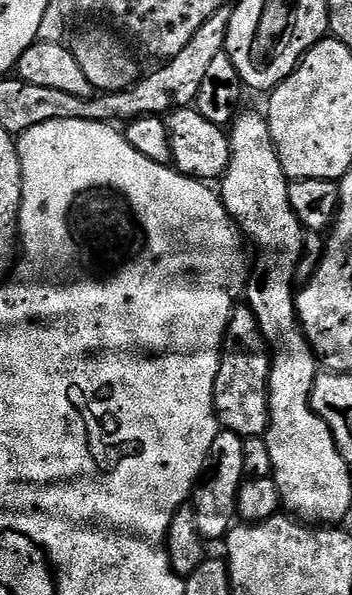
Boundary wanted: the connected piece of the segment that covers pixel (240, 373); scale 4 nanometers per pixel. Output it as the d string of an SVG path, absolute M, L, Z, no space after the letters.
M246 304L232 310L220 349L218 378L215 380L215 412L217 422L240 437L261 437L267 433L268 382L271 353L261 334L257 318Z

